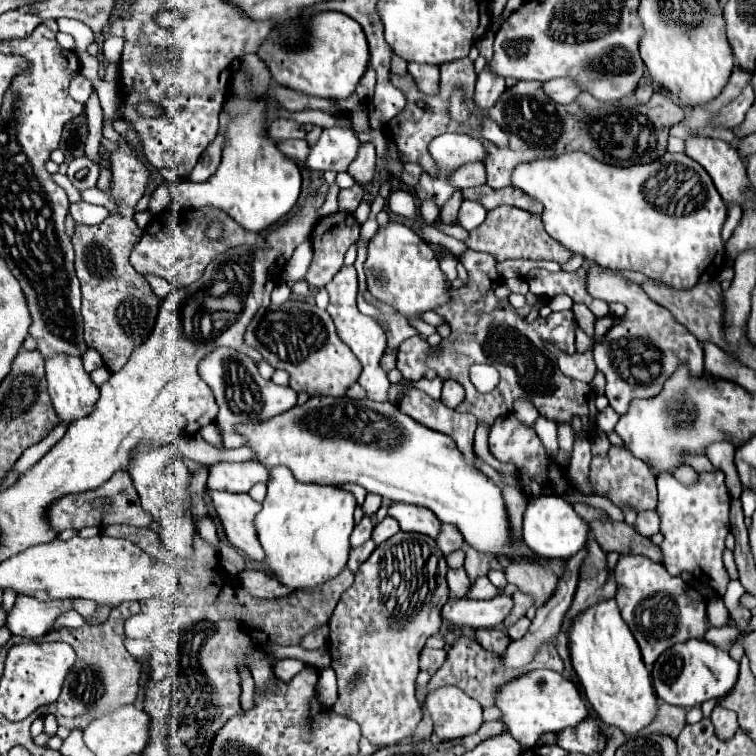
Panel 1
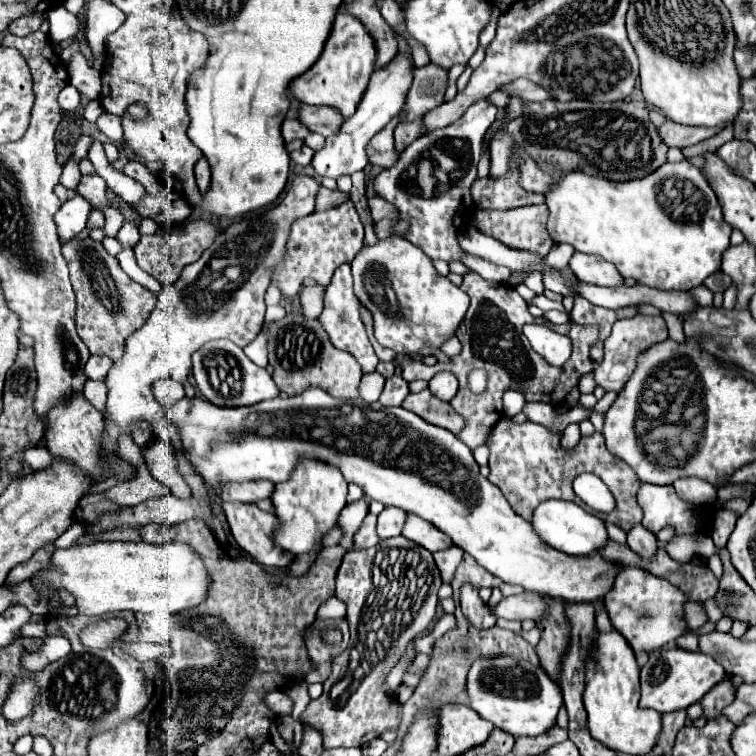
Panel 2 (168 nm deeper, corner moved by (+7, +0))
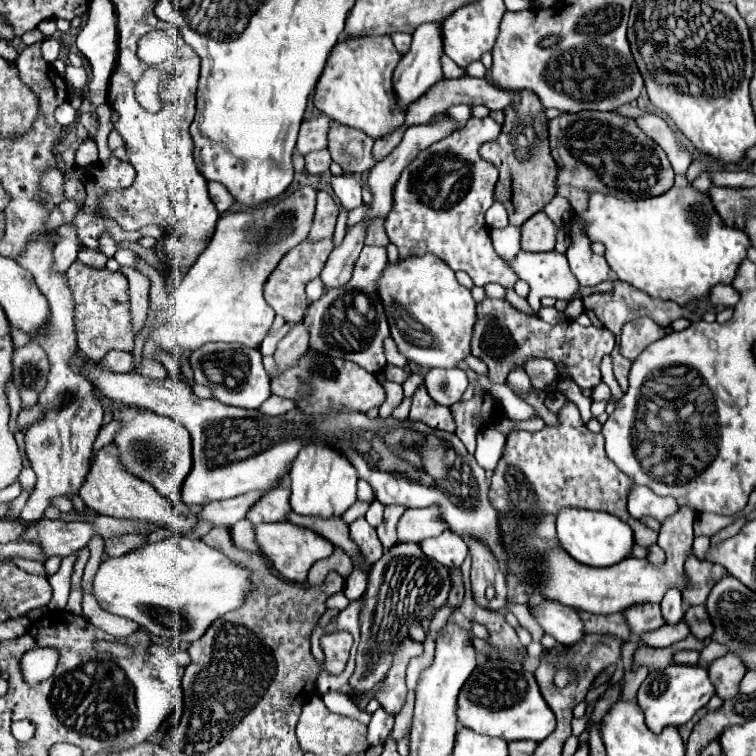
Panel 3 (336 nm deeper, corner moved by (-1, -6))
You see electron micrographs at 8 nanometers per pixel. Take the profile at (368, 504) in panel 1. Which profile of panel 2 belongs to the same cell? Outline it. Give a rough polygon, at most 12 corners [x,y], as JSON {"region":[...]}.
{"region":[[368,500],[346,504],[340,514],[342,546],[350,550],[352,534],[368,514]]}

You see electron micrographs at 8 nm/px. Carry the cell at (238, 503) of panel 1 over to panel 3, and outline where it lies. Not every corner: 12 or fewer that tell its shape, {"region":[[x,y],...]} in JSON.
{"region":[[290,522],[256,524],[256,542],[290,582],[334,552]]}

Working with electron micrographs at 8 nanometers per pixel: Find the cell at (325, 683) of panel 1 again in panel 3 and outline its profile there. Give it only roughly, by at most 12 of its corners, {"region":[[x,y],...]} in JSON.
{"region":[[324,694],[324,704],[342,716],[368,724],[370,716],[358,710],[348,696]]}

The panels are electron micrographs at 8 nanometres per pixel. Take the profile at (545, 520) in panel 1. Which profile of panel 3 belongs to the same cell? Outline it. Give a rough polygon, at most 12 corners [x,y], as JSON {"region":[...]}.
{"region":[[562,508],[558,540],[574,560],[628,558],[632,528],[608,512]]}

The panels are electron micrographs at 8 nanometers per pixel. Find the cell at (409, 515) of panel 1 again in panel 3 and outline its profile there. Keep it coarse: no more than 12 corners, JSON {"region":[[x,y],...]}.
{"region":[[450,530],[422,540],[428,558],[458,570],[468,556],[464,540]]}

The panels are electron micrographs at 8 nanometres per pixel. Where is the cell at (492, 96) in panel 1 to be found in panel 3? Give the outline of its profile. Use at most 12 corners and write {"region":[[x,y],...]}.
{"region":[[490,116],[404,168],[384,222],[400,260],[430,252],[476,286],[512,288],[484,214]]}

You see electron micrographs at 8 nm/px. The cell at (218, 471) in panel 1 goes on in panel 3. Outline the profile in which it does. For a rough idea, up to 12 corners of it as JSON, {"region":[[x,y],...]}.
{"region":[[278,486],[246,514],[252,524],[286,522],[288,486]]}

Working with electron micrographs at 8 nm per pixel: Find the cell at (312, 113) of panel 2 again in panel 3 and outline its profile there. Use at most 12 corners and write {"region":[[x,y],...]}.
{"region":[[332,122],[328,150],[346,172],[374,166],[374,140]]}

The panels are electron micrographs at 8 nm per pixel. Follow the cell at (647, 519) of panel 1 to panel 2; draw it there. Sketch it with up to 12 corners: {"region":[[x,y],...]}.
{"region":[[642,524],[628,530],[628,546],[648,558],[658,542]]}

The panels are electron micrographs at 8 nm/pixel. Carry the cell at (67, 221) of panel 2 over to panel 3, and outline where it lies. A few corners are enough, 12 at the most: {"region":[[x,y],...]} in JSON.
{"region":[[72,224],[60,226],[62,240],[54,246],[56,274],[64,274],[78,254]]}

